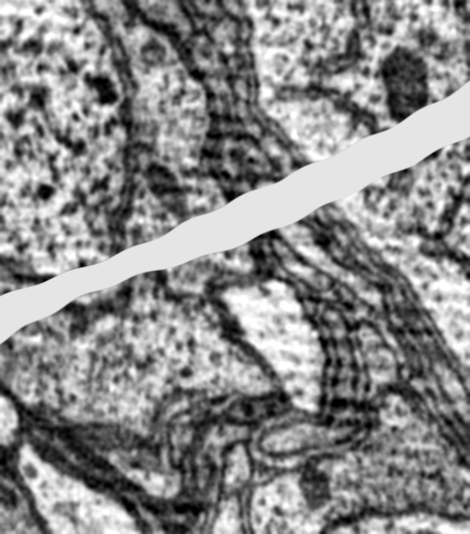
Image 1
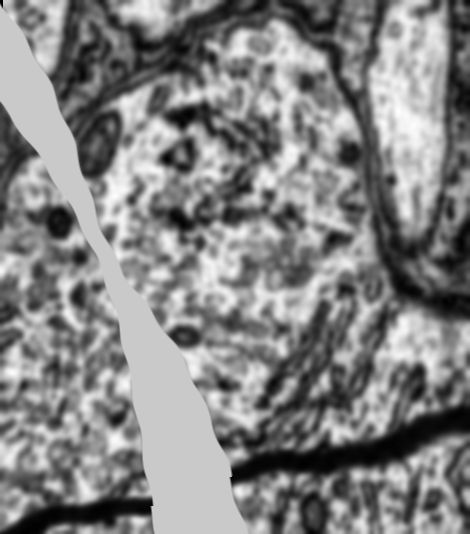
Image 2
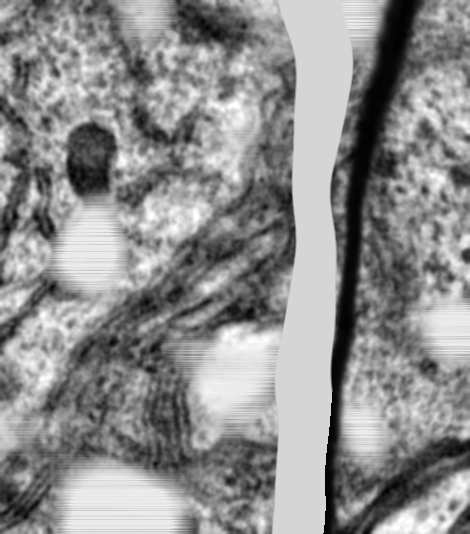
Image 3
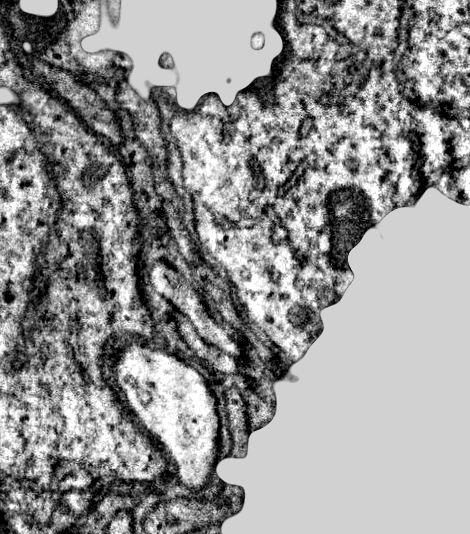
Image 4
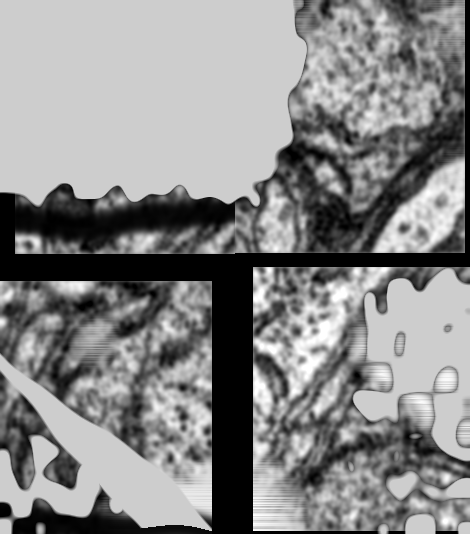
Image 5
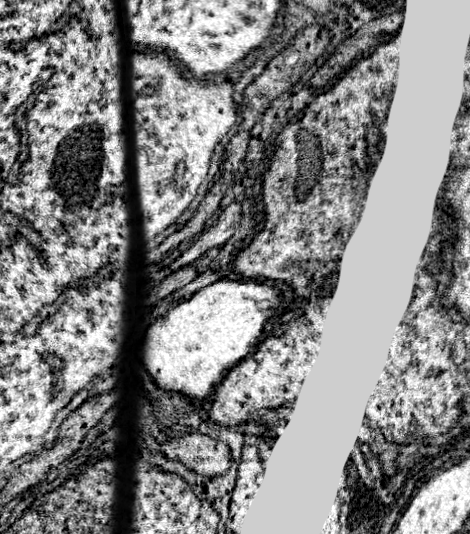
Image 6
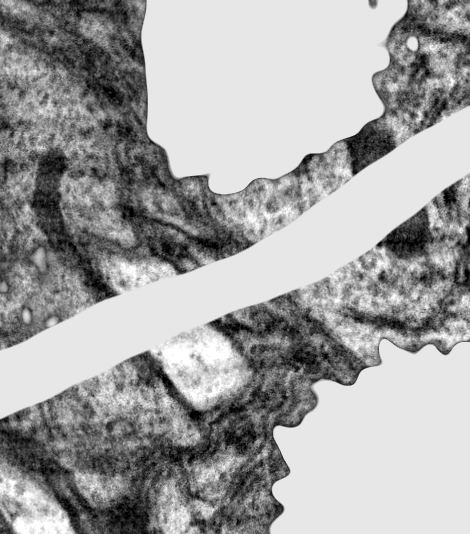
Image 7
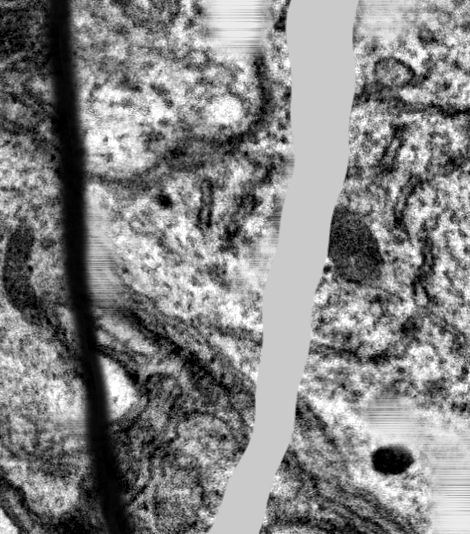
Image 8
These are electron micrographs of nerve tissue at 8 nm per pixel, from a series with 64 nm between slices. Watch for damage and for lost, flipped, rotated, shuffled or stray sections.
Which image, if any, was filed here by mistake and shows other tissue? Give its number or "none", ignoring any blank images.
2

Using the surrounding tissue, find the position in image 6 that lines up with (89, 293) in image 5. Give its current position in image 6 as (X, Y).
(337, 14)

